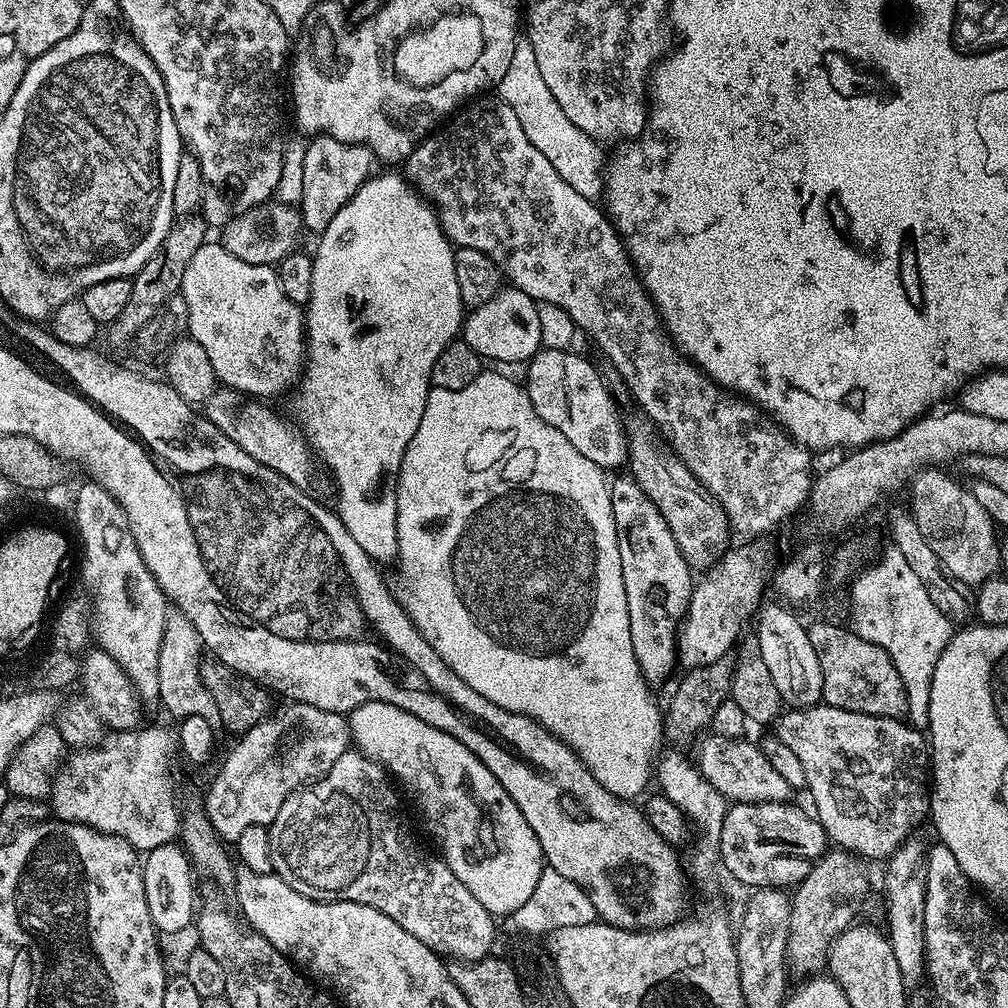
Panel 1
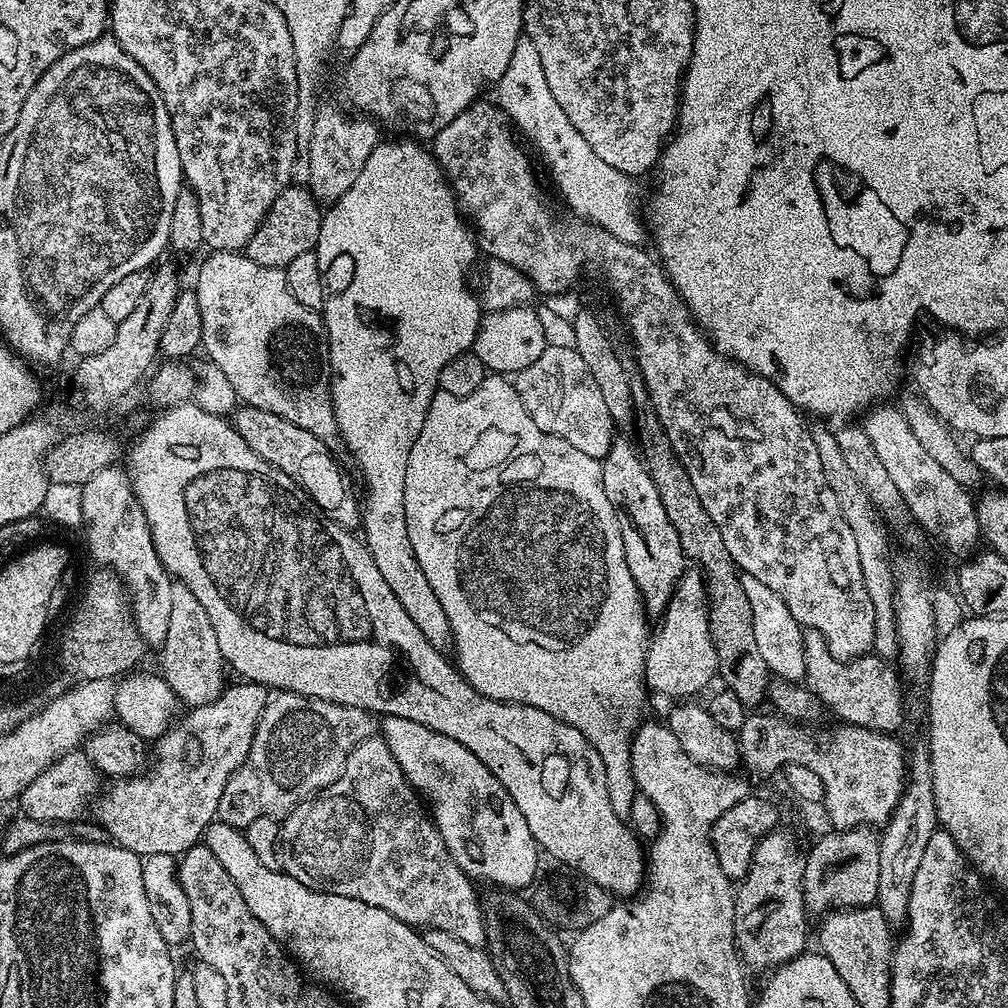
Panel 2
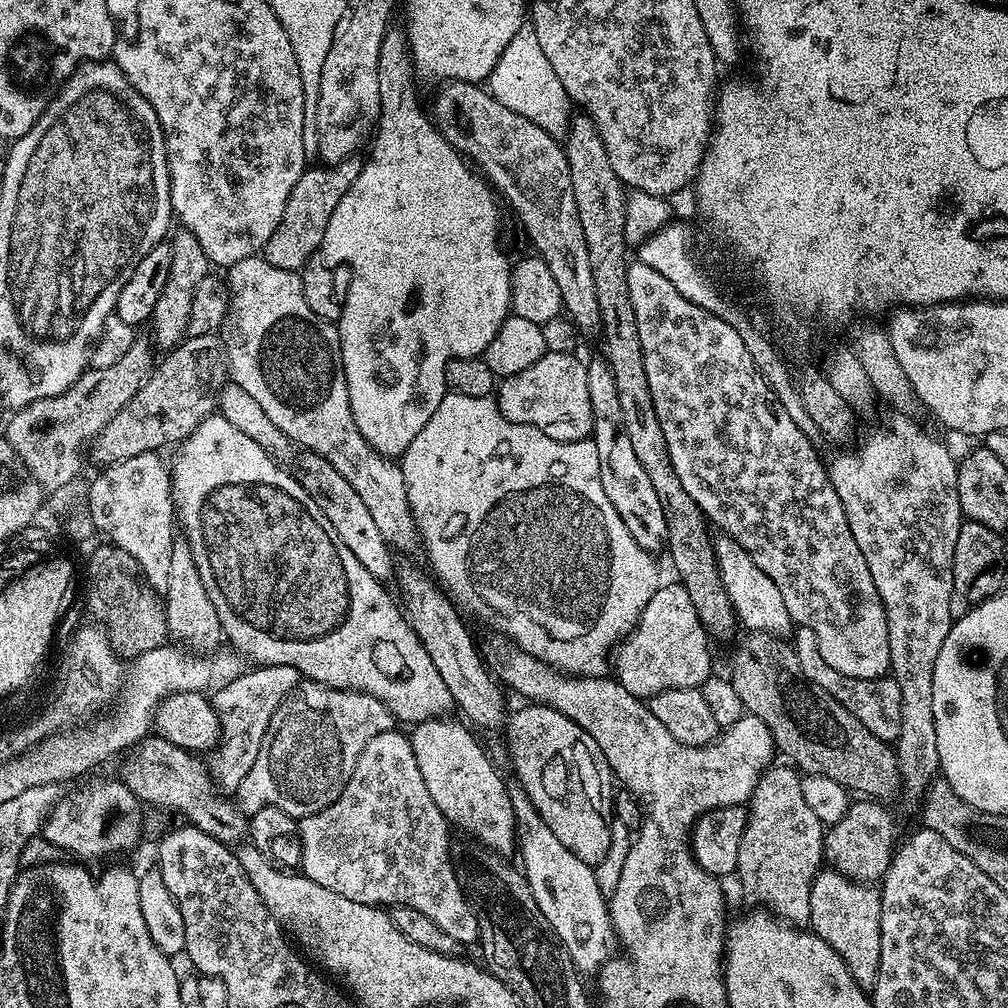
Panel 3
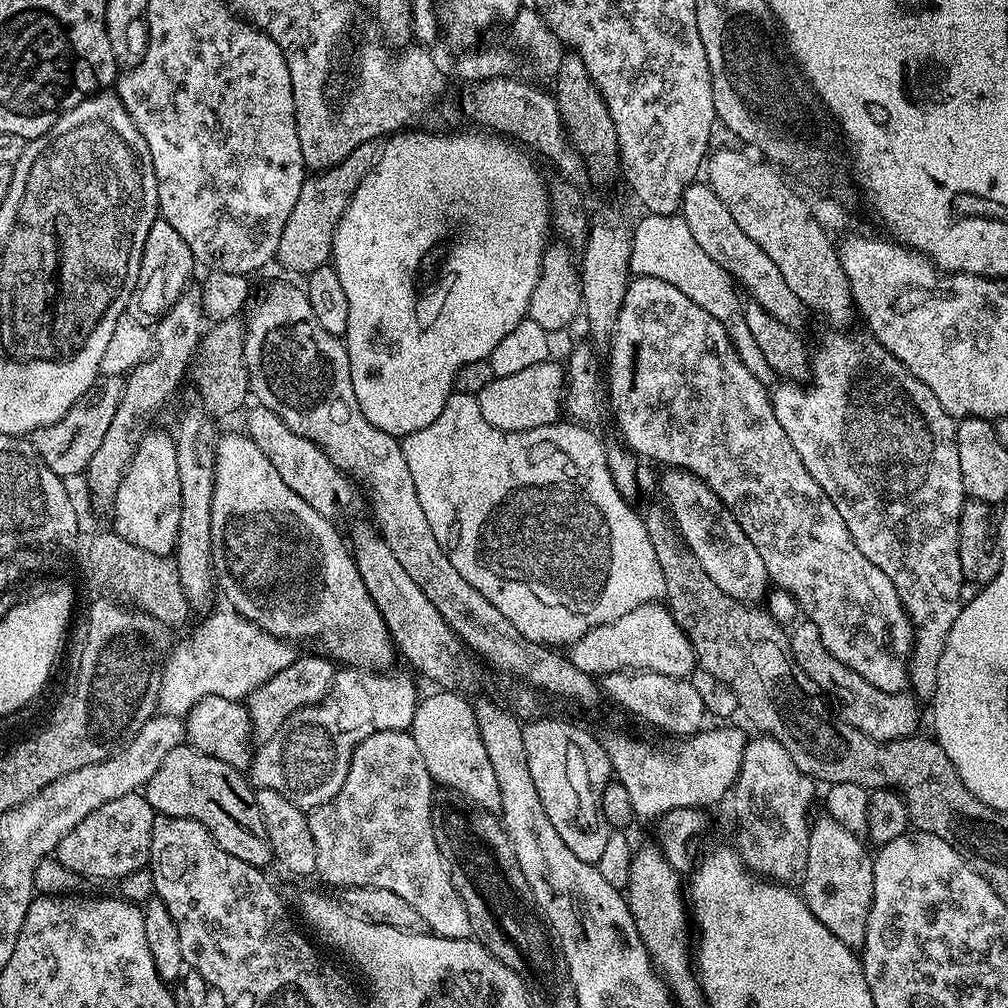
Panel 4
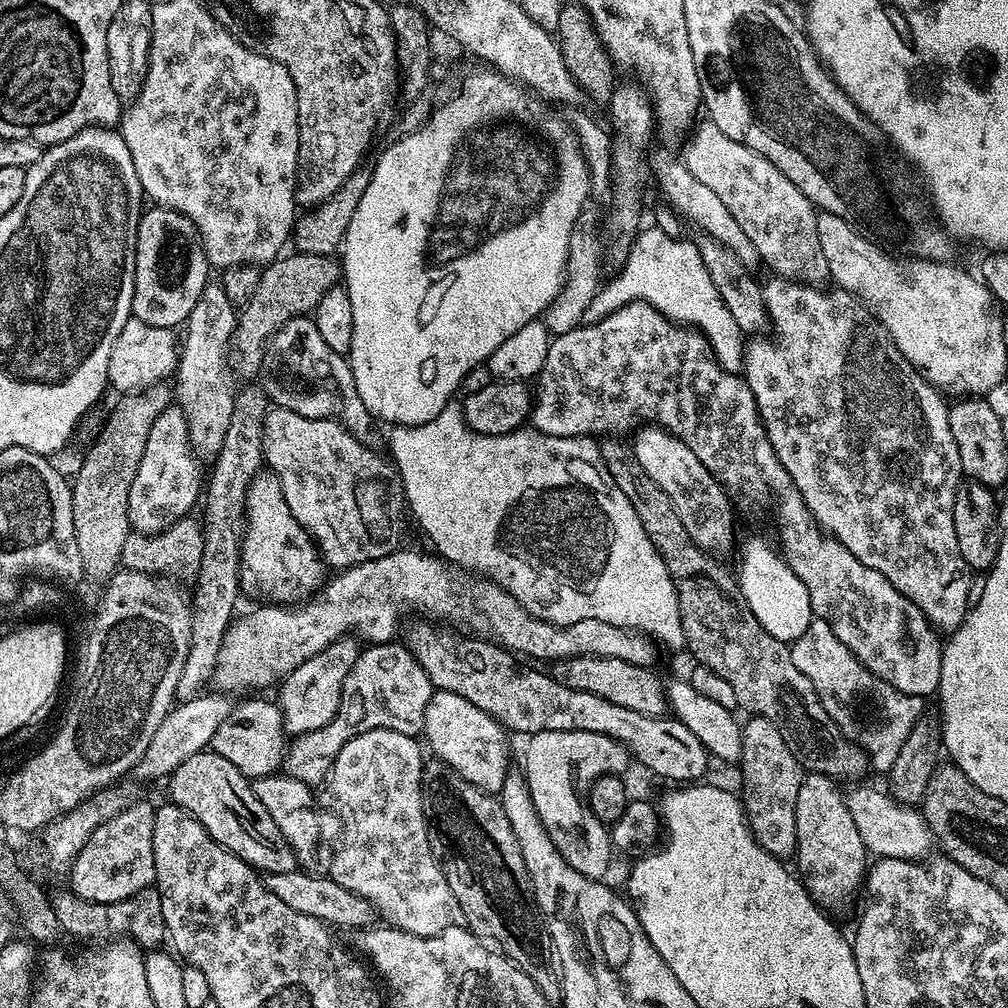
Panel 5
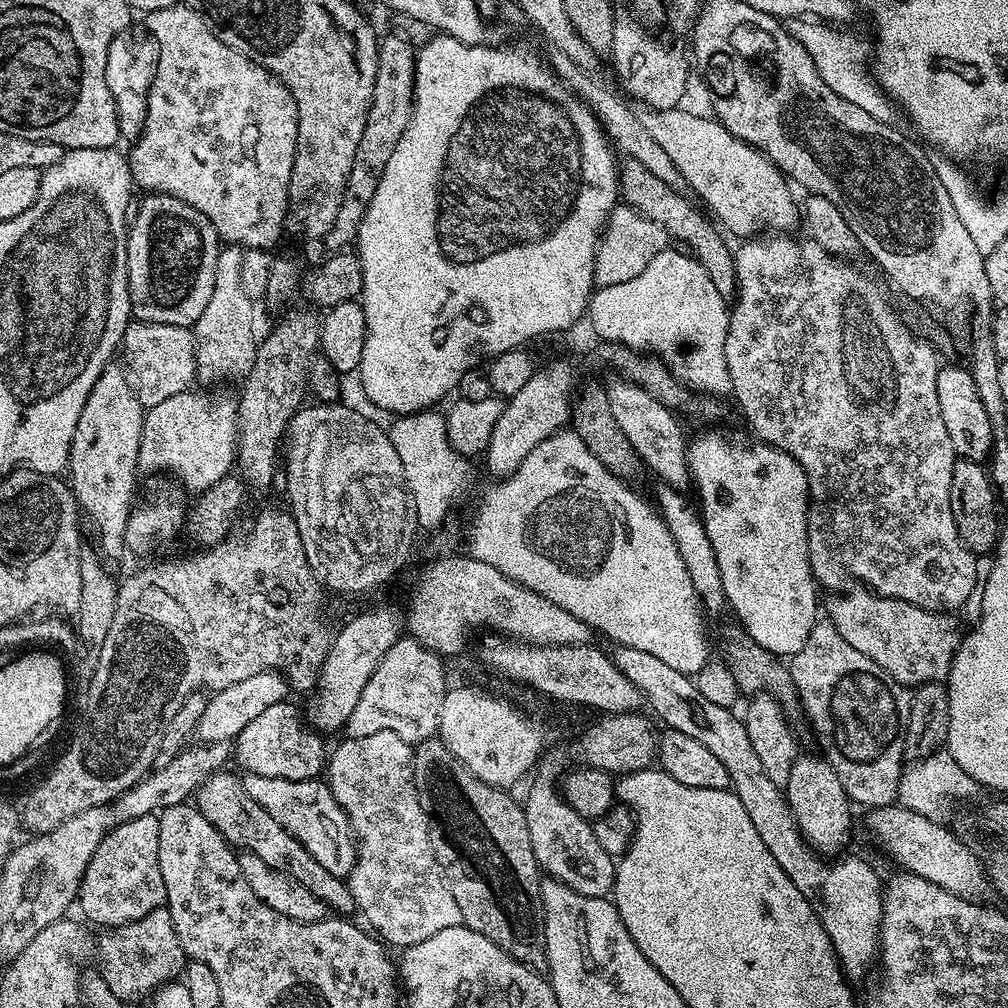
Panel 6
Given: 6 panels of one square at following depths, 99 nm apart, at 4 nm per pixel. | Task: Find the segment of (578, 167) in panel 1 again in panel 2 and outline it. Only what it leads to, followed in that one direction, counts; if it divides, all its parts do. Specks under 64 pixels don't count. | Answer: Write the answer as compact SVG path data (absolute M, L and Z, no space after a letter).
M521 35L519 42L514 46L514 54L510 54L510 66L506 66L506 74L502 74L498 91L500 91L500 97L498 97L500 109L509 121L521 133L524 131L544 154L548 168L552 171L553 178L556 179L556 184L560 187L561 194L573 207L572 210L578 216L592 221L600 228L605 228L610 234L614 234L614 238L622 238L622 242L643 245L644 236L646 240L646 224L643 219L636 220L636 208L632 205L633 181L618 170L614 170L614 166L602 162L602 158L598 158L598 154L590 150L586 138L582 138L582 134L574 130L570 118L566 118L562 106L558 106L558 102L554 102L554 94L550 94L550 86L546 83L546 73L542 70L542 58L538 58L538 50L534 47L534 42L530 42L528 36Z

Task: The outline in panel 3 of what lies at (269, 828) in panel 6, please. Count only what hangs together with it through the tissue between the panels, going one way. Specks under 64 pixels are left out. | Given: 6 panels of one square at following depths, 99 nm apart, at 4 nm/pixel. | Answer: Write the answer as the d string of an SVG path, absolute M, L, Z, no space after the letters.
M155 734L145 736L135 745L135 752L136 757L122 773L122 779L124 785L145 805L153 804L156 808L188 816L187 823L191 827L229 846L239 845L248 836L249 817L223 791L214 787L212 774L199 755L187 752L182 746L174 746L174 742L166 742Z

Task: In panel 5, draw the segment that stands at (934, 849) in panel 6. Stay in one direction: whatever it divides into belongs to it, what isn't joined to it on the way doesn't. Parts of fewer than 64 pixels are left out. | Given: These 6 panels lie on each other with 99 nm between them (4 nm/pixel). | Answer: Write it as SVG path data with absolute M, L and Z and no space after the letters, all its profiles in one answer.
M856 788L846 796L850 818L858 826L858 838L862 838L865 849L876 858L902 858L919 860L927 857L934 848L934 837L924 821L923 811L907 804L900 804L887 791L876 788Z

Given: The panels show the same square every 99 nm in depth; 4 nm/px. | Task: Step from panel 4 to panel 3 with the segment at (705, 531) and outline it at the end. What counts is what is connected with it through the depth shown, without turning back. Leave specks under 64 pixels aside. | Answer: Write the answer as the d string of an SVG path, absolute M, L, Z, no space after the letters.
M723 534L713 539L712 549L718 562L722 586L734 606L737 621L743 627L745 624L749 633L765 632L771 636L787 637L794 625L786 610L786 601L783 600L778 586L774 586L774 582L770 582L770 578L766 578L765 572L758 567L758 562L754 562L754 558L750 558L750 554L746 554L746 550L742 550L742 546L734 542L734 538Z

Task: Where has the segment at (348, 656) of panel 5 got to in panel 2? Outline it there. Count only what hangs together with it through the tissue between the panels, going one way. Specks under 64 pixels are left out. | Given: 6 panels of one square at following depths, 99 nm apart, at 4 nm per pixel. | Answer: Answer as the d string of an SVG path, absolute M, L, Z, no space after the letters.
M251 682L229 683L214 702L206 706L193 708L184 721L162 733L155 741L156 761L145 776L133 774L127 778L117 779L99 793L96 804L96 820L108 831L107 839L130 850L142 858L156 854L168 854L179 858L196 844L201 843L204 832L217 819L218 801L226 782L242 766L246 754L254 740L256 727L264 707L270 699L269 689L262 684Z

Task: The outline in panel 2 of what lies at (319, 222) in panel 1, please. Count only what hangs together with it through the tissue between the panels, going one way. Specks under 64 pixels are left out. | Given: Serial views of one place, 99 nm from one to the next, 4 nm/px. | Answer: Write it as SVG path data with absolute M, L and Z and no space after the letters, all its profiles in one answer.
M324 108L310 124L310 174L306 181L307 189L317 201L335 202L354 186L354 178L362 174L362 166L366 166L366 158L376 149L377 125L371 119L355 120L352 116L343 116L336 108Z

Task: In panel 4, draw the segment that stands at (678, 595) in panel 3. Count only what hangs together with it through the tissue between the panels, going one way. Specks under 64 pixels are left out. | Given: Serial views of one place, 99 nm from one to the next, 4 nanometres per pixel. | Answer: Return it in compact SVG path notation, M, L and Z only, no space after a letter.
M660 602L643 604L622 614L622 618L614 618L614 622L586 630L586 634L570 645L566 655L570 663L578 666L578 670L587 672L593 678L629 670L688 678L697 667L696 655L688 635Z

